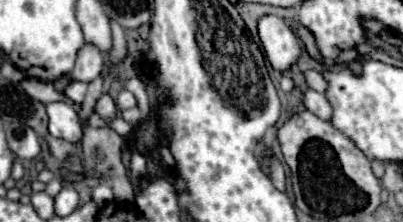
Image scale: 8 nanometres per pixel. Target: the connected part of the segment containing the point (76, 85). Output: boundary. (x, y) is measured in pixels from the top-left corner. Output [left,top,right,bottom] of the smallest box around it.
[66,82,86,102]

